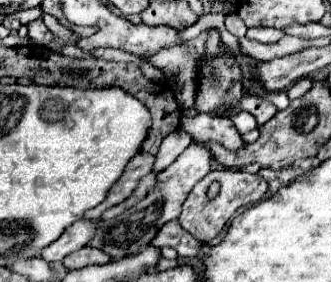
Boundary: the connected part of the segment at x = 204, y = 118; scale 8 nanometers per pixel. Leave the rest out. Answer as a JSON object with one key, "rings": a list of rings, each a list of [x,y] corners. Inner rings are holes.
{"rings":[[[183,113],[181,117],[181,129],[187,131],[195,141],[217,141],[229,151],[243,149],[243,137],[233,125],[229,117],[211,117],[211,115],[195,115],[189,117]]]}

